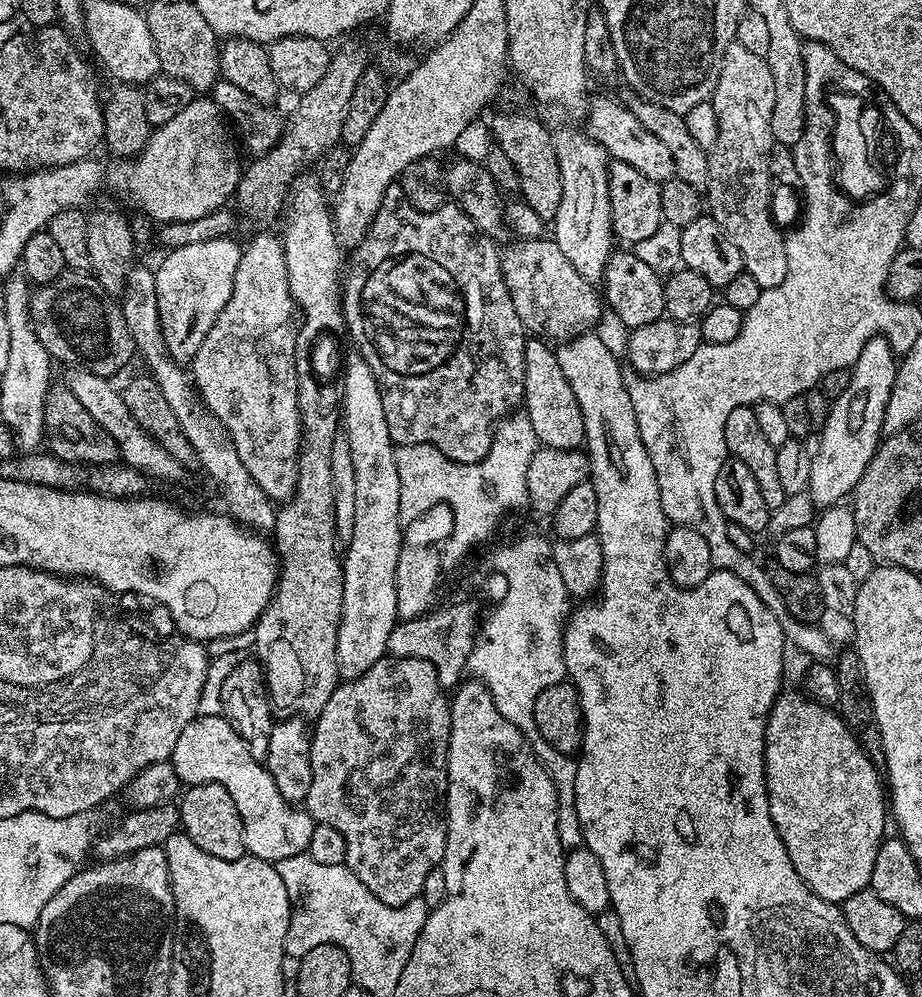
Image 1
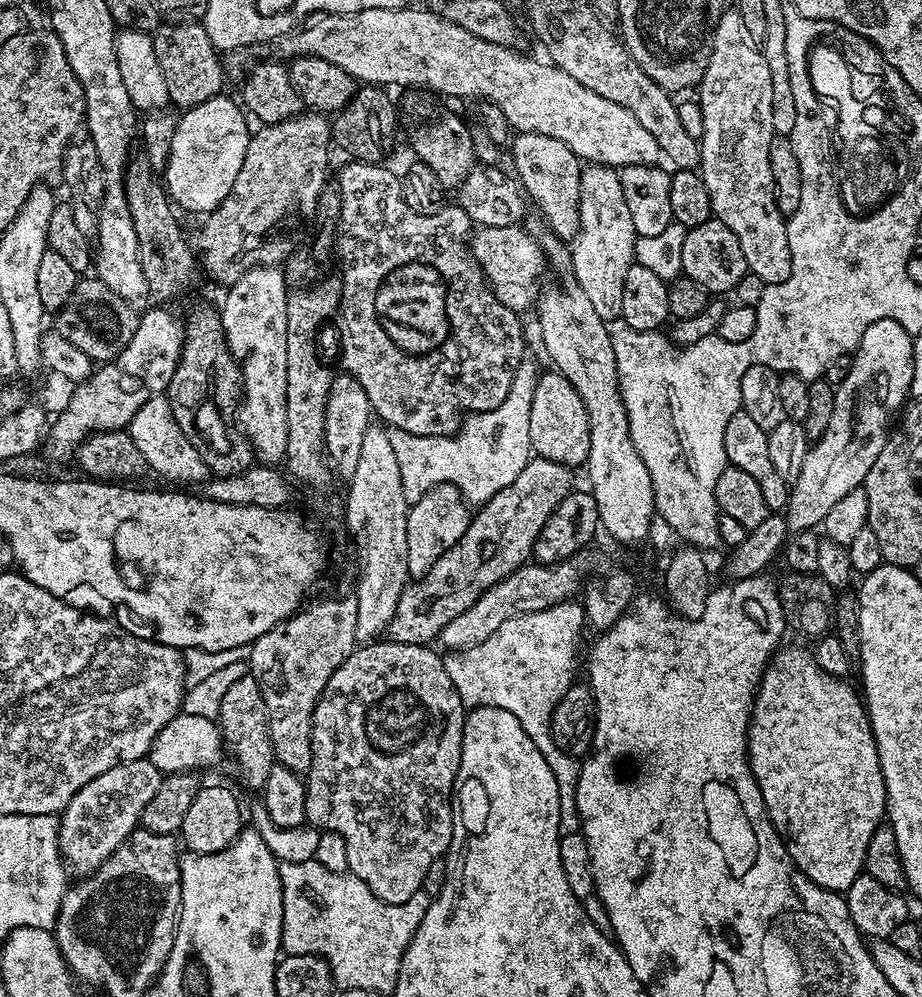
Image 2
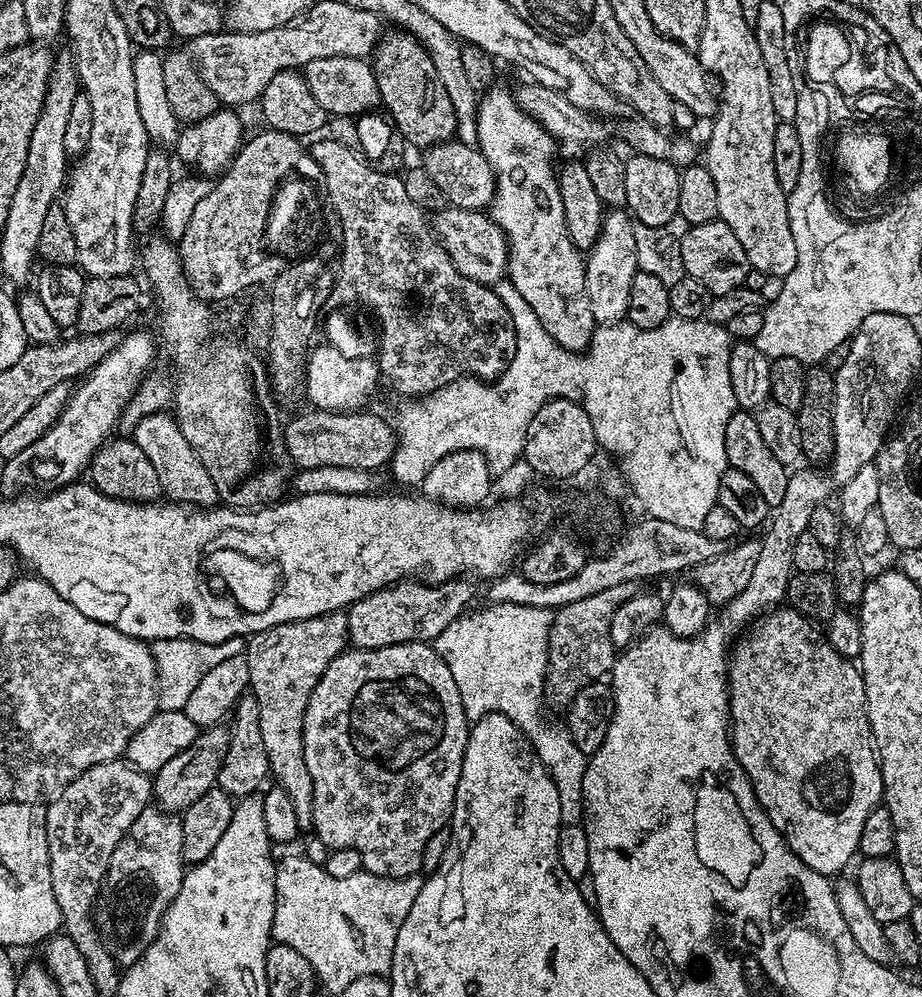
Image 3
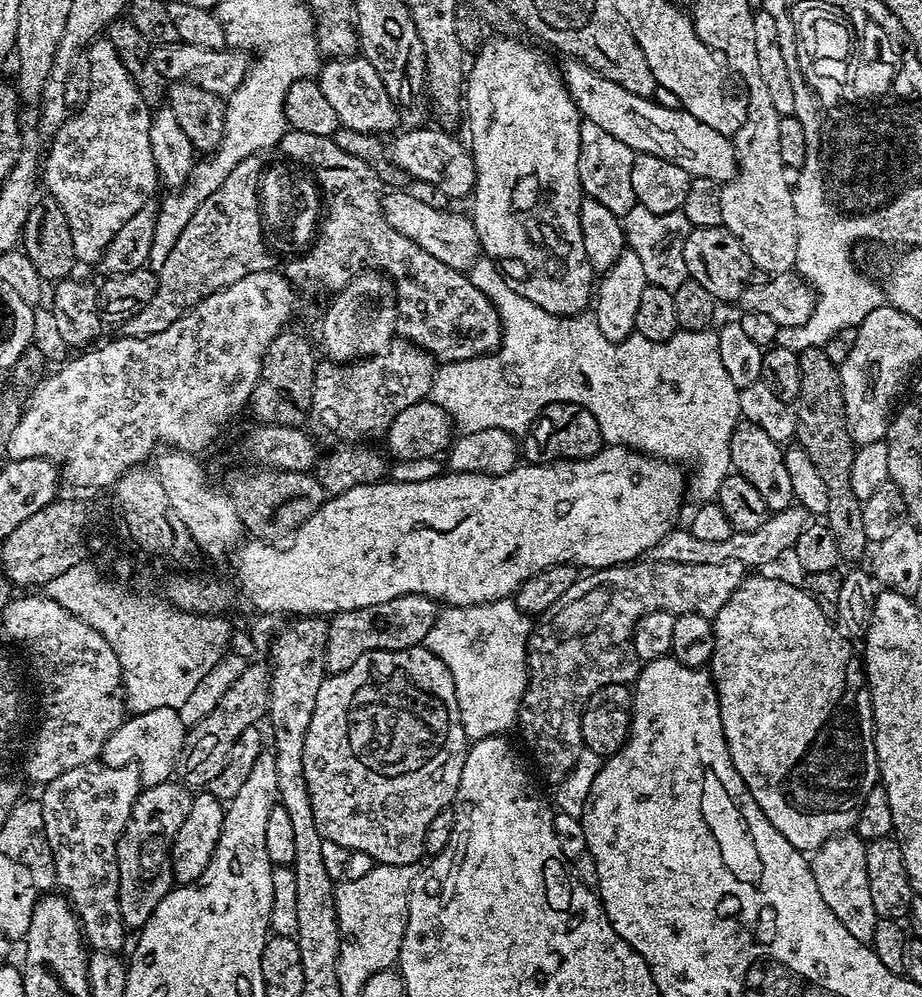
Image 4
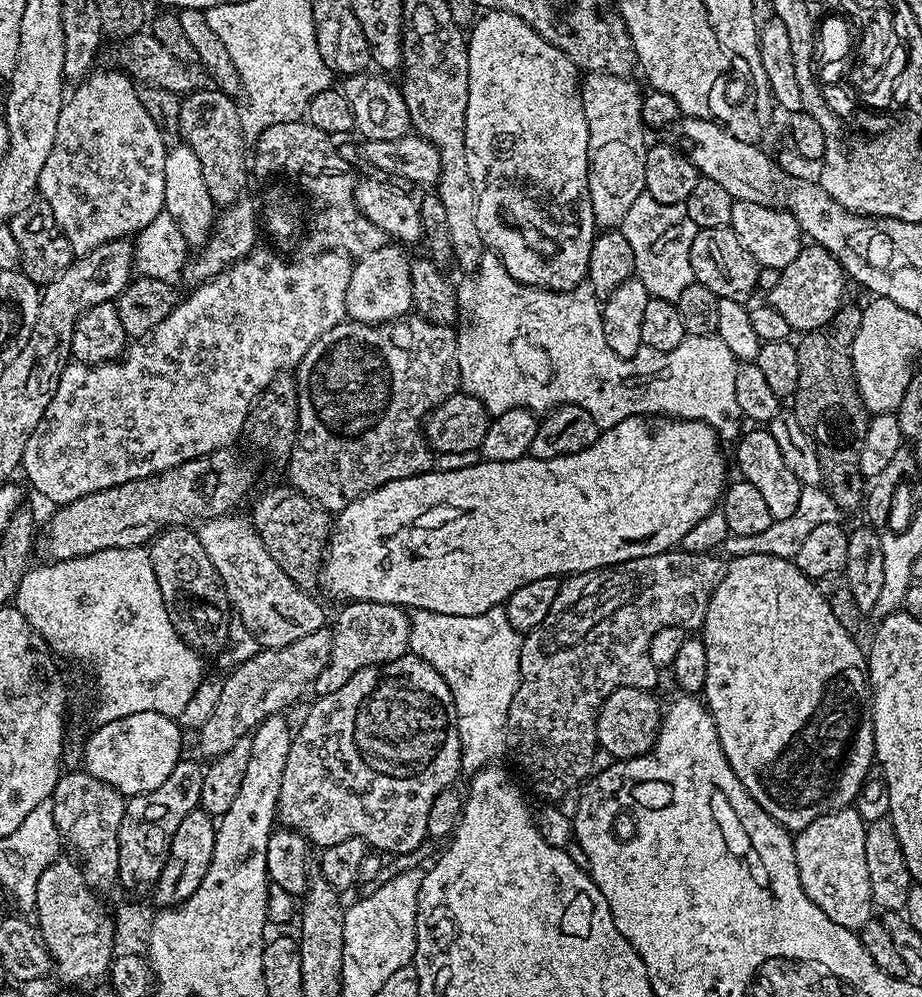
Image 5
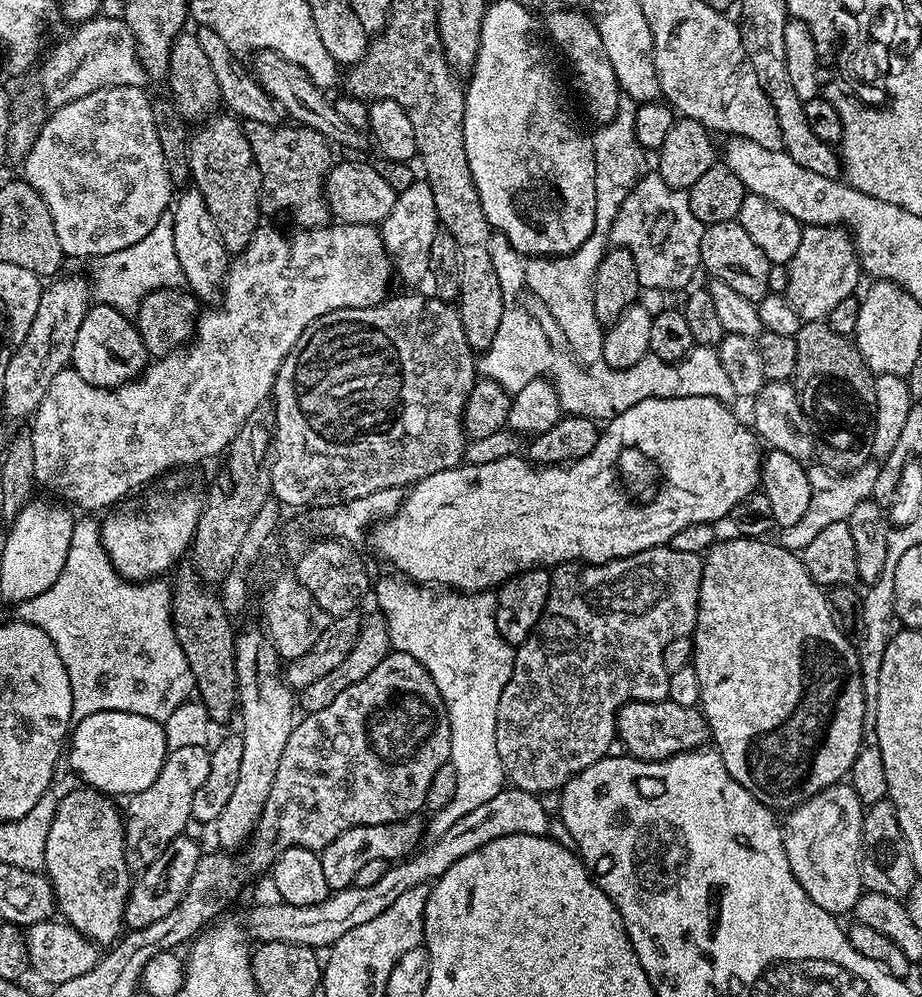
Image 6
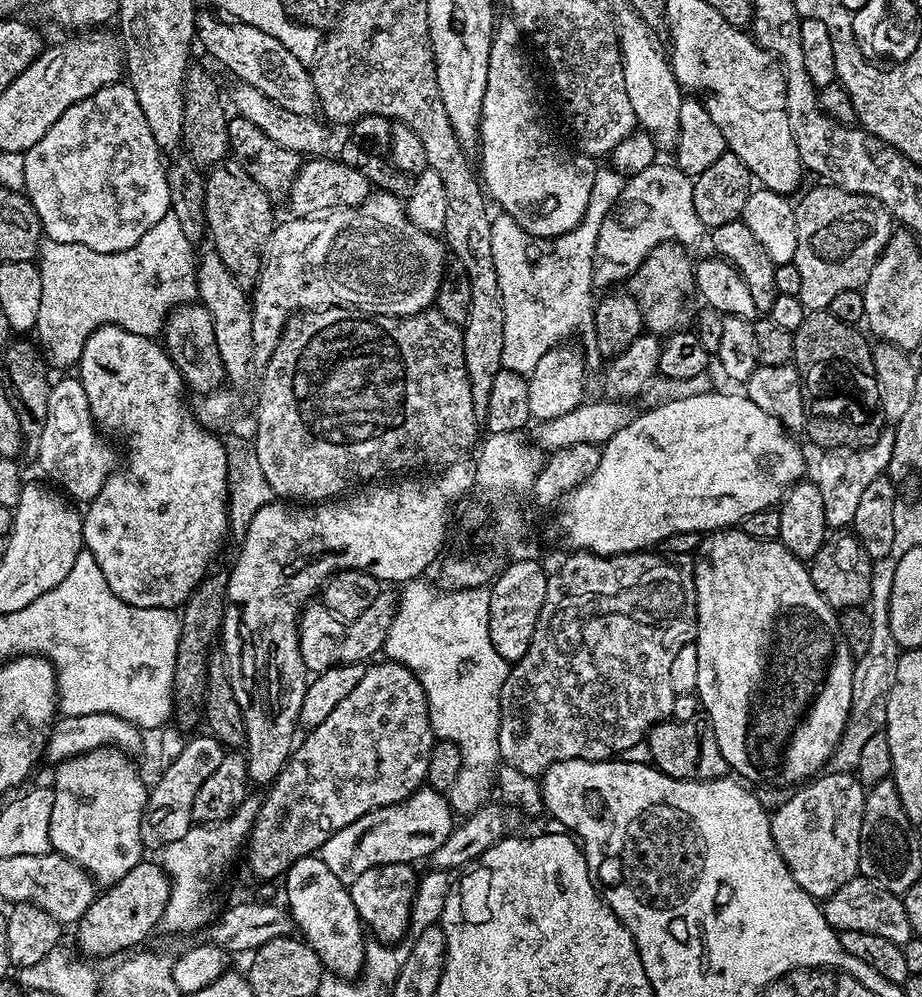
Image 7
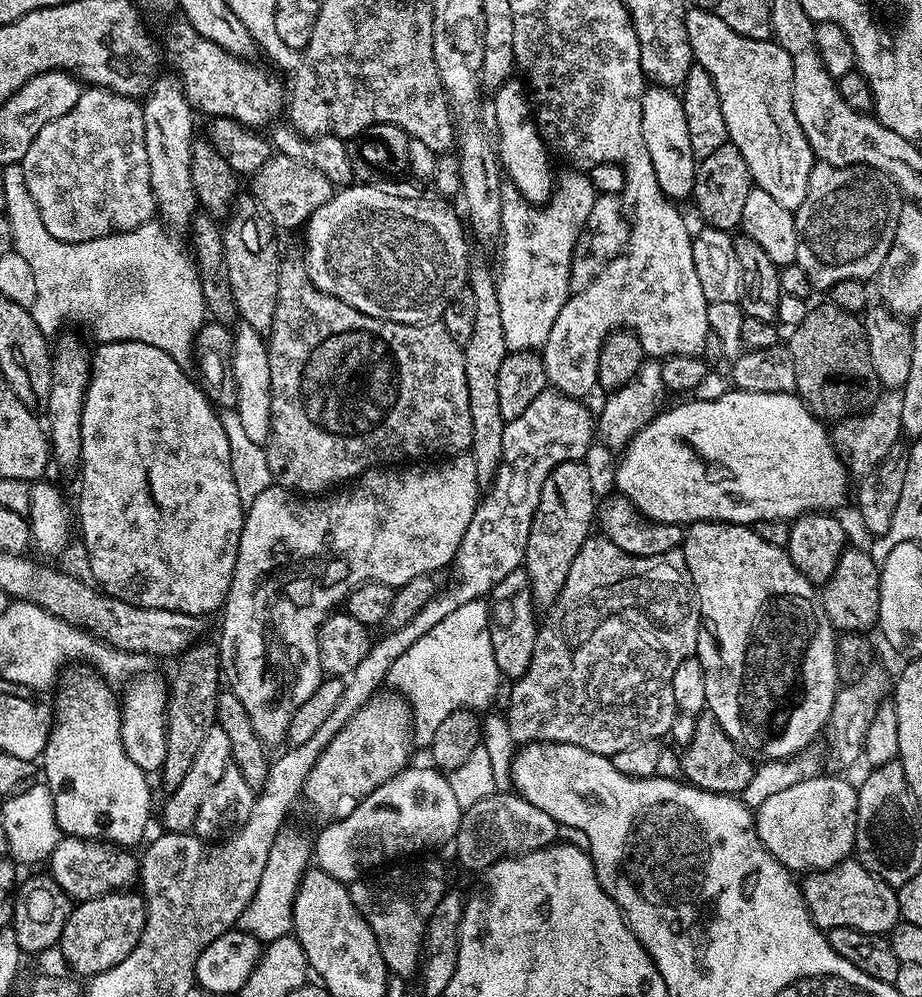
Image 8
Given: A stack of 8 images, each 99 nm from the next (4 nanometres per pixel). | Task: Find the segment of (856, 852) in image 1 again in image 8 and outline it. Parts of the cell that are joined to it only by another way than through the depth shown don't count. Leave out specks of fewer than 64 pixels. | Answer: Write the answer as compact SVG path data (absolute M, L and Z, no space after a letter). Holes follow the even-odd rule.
M699 520L696 524L687 525L682 551L686 558L686 566L692 575L696 587L696 598L700 601L700 619L703 631L696 644L695 655L702 666L702 674L706 678L707 711L726 730L726 734L749 756L766 760L791 760L799 757L803 748L808 748L816 740L816 735L823 733L832 716L834 698L841 687L838 666L836 665L837 631L830 618L826 618L826 610L820 601L817 585L812 584L790 562L787 551L778 546L770 546L770 542L758 538L755 527L746 524L723 524L717 520Z

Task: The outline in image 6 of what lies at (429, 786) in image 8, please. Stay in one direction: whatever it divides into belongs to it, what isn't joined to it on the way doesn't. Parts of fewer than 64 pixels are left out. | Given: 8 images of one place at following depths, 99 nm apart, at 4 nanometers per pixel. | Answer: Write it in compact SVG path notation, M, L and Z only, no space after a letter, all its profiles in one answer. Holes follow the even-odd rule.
M409 818L407 820L400 820L398 823L379 824L378 826L354 827L348 831L344 831L341 835L330 843L320 852L320 861L322 862L323 874L326 877L327 886L331 891L351 887L357 878L359 870L369 862L387 860L389 862L396 862L405 859L418 845L417 842L420 836L423 837L424 826L418 822L419 819Z

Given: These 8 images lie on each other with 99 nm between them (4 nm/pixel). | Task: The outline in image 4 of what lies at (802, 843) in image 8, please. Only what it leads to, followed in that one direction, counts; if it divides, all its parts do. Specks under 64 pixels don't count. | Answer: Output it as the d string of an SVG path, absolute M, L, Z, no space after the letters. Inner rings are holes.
M855 831L842 832L831 836L821 848L811 853L810 863L814 882L818 882L818 890L822 893L822 902L830 906L834 918L854 934L854 938L865 942L871 941L874 926L877 922L874 901L870 898L870 878L866 878L865 841Z

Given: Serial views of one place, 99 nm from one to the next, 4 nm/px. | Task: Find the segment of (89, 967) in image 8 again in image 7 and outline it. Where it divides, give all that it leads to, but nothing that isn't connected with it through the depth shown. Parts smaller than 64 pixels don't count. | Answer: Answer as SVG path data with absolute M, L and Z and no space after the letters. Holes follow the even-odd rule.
M142 862L134 866L134 870L126 874L126 878L122 878L117 884L107 885L95 897L89 909L79 916L74 930L76 940L86 955L105 958L116 951L135 949L155 928L158 928L162 914L166 910L166 902L170 898L172 881L159 863L148 863Z

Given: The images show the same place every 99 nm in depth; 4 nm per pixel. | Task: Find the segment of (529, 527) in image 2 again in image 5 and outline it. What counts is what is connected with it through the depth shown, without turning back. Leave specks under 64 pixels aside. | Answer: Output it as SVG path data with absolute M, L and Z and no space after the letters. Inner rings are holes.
M354 600L343 605L344 609L336 616L336 628L331 629L332 645L330 656L322 674L318 674L314 685L317 697L334 694L341 686L346 686L358 670L375 664L385 664L409 655L408 639L410 638L410 616L405 609L396 604L366 602Z

